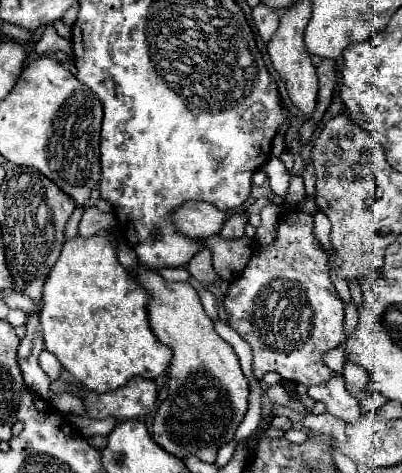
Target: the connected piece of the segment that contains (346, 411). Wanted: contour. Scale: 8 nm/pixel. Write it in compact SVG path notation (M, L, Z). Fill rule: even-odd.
M333 373L333 377L325 383L309 387L309 395L315 401L323 401L331 415L347 423L355 423L361 417L361 407L357 399L351 397L345 389L345 379L339 373Z

